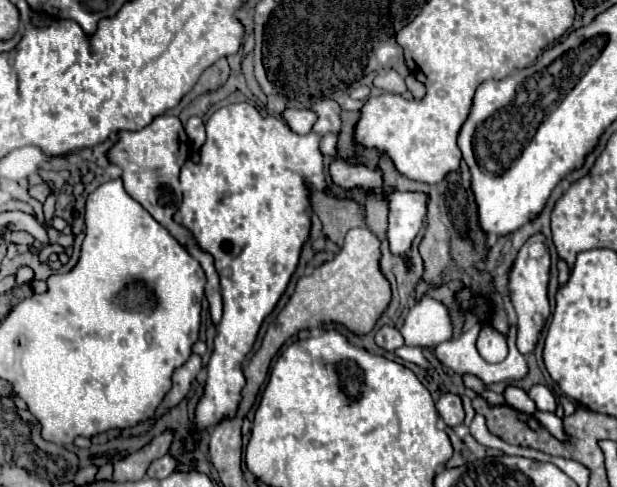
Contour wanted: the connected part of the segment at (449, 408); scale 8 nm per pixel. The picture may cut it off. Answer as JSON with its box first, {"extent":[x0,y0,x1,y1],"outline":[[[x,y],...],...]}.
{"extent":[436,393,464,427],"outline":[[[444,393],[436,401],[436,411],[438,415],[446,421],[446,425],[456,427],[464,421],[464,409],[462,409],[462,399],[454,393]]]}

